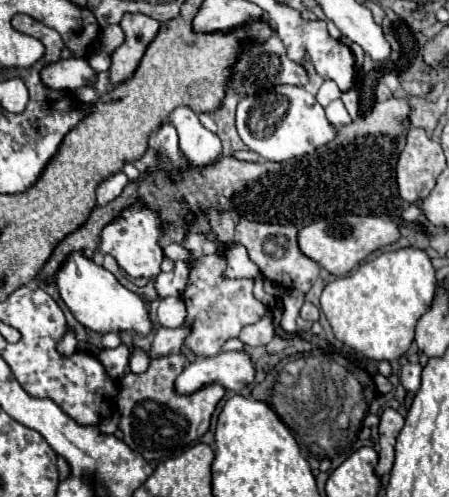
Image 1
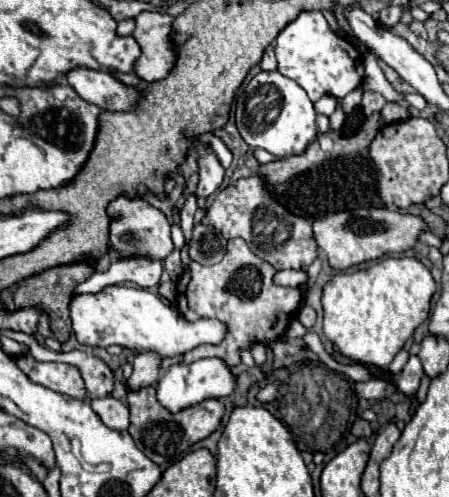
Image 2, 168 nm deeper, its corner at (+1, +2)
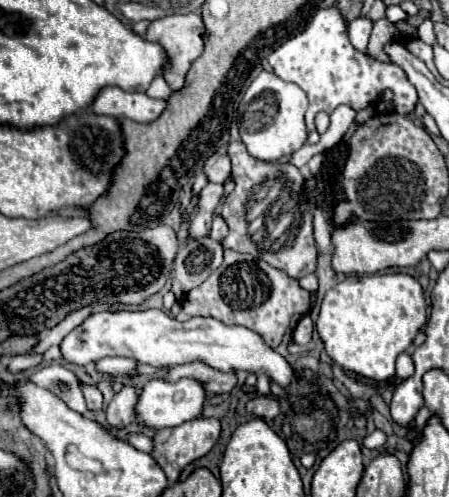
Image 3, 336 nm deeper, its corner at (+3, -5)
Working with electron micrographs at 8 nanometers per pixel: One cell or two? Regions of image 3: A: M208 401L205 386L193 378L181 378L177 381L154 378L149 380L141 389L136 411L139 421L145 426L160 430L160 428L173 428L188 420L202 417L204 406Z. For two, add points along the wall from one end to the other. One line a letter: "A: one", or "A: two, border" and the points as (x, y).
A: one

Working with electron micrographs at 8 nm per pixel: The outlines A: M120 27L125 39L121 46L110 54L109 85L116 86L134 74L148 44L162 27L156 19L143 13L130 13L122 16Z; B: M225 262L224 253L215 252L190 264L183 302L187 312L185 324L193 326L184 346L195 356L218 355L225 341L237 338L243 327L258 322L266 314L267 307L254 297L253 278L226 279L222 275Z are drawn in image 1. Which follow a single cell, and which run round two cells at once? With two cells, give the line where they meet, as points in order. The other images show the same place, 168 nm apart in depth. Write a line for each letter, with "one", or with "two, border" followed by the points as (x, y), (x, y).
A: one
B: one

